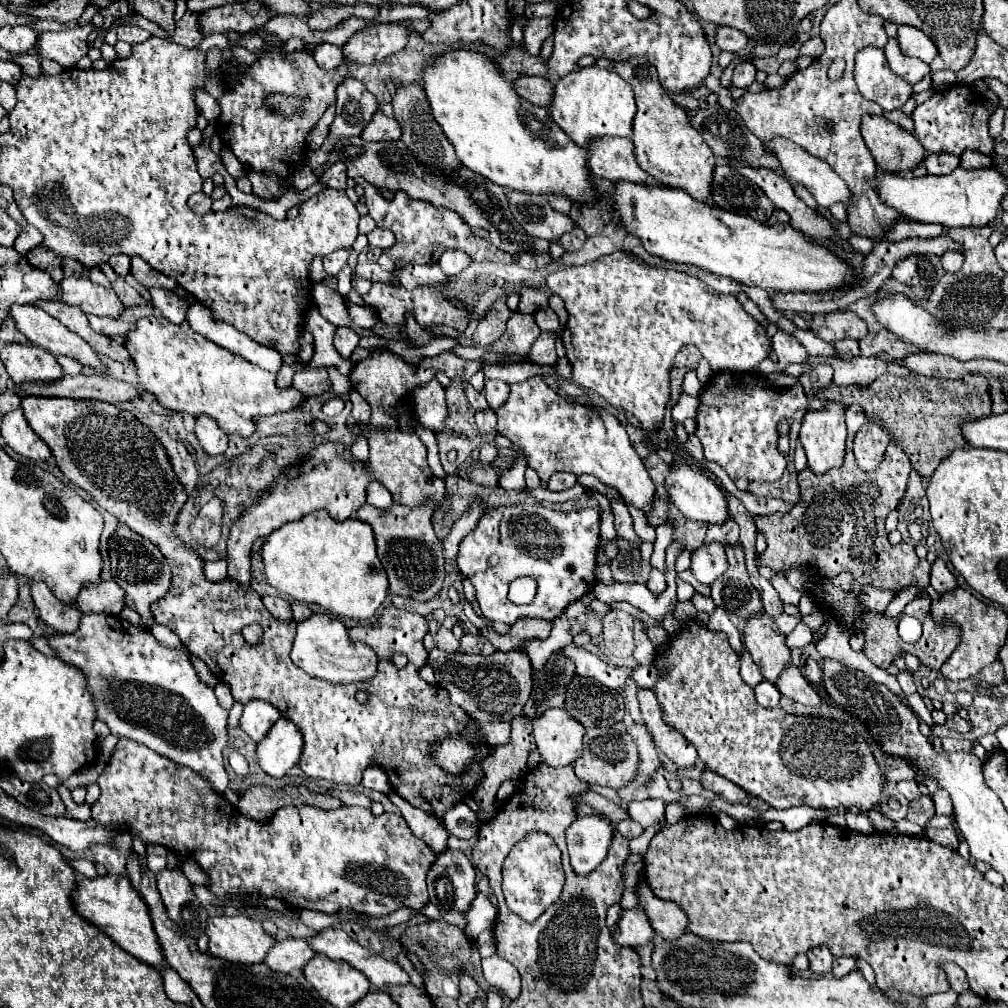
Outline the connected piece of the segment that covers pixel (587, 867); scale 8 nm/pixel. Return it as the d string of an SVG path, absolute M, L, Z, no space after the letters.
M600 816L574 820L566 830L566 846L572 870L578 876L588 876L604 858L612 840L614 828Z

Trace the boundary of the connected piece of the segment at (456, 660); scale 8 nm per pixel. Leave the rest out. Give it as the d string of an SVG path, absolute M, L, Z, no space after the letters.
M440 648L430 650L428 664L436 670L438 684L448 690L450 700L460 706L470 718L492 722L510 722L522 714L534 688L534 670L526 652L494 652L492 656L482 654L448 654Z

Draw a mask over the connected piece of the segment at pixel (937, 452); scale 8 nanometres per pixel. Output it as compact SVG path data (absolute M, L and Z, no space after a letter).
M892 374L878 376L868 388L858 386L834 386L828 384L814 393L815 399L838 400L846 404L860 404L864 414L878 422L866 422L854 436L854 456L862 470L874 470L880 464L882 452L890 442L896 442L910 458L912 468L922 476L930 478L952 450L966 446L960 438L960 420L980 420L992 414L992 398L988 378L984 374L972 374L972 384L952 384L942 378L906 376L898 378Z

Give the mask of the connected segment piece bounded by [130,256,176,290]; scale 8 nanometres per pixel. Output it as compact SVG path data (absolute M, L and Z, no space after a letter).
M132 256L132 268L130 268L130 274L146 288L152 288L152 286L158 286L158 288L164 288L164 290L172 290L176 288L176 282L164 278L164 274L160 274L158 270L154 270L148 262L144 262L140 256Z

